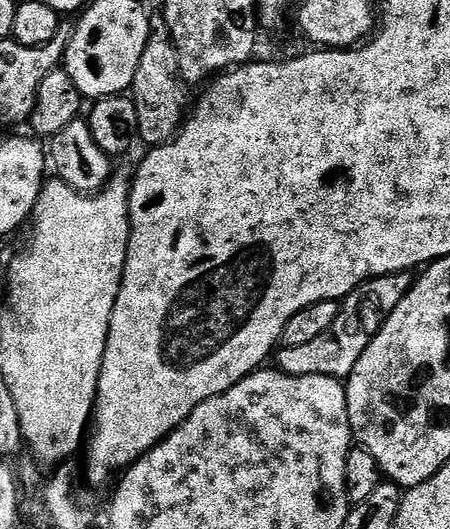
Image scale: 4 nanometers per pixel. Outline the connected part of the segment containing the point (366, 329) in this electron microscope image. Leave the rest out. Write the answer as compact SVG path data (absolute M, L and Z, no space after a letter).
M390 273L380 277L371 277L362 281L349 296L343 298L339 306L337 319L333 319L333 327L325 331L325 335L317 335L302 347L283 347L278 350L277 368L291 375L329 375L346 379L351 376L353 367L357 367L357 359L369 347L369 343L377 335L377 331L393 315L393 307L405 299L411 289L413 277L411 273Z

